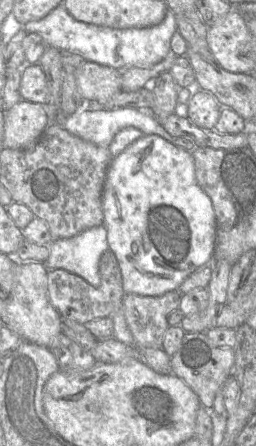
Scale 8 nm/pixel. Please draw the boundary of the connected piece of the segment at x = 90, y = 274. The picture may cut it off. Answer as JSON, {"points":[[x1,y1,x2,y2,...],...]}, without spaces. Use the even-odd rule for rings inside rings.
{"points":[[104,225,87,229,73,237,54,239,50,254,44,262,48,270,63,269,82,277,93,287,101,283,99,261,109,249]]}

